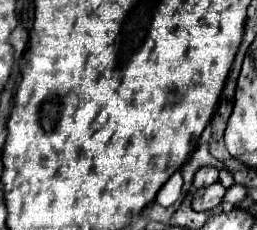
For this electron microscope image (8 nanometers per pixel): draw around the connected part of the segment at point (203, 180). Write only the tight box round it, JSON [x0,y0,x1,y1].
[194,166,218,188]

